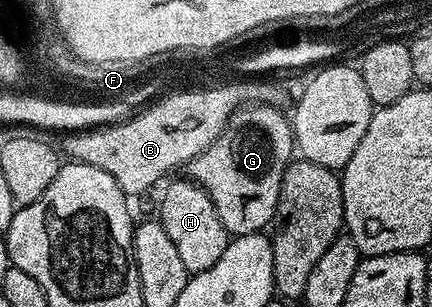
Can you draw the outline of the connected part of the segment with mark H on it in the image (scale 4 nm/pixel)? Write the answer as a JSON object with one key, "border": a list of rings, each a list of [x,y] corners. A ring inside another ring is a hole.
{"border":[[[181,177],[177,183],[172,183],[164,191],[160,199],[158,218],[162,229],[170,236],[170,241],[182,256],[182,265],[186,265],[189,273],[205,271],[226,253],[226,245],[230,238],[228,230],[222,225],[218,213],[214,209],[214,201],[197,183]]]}

